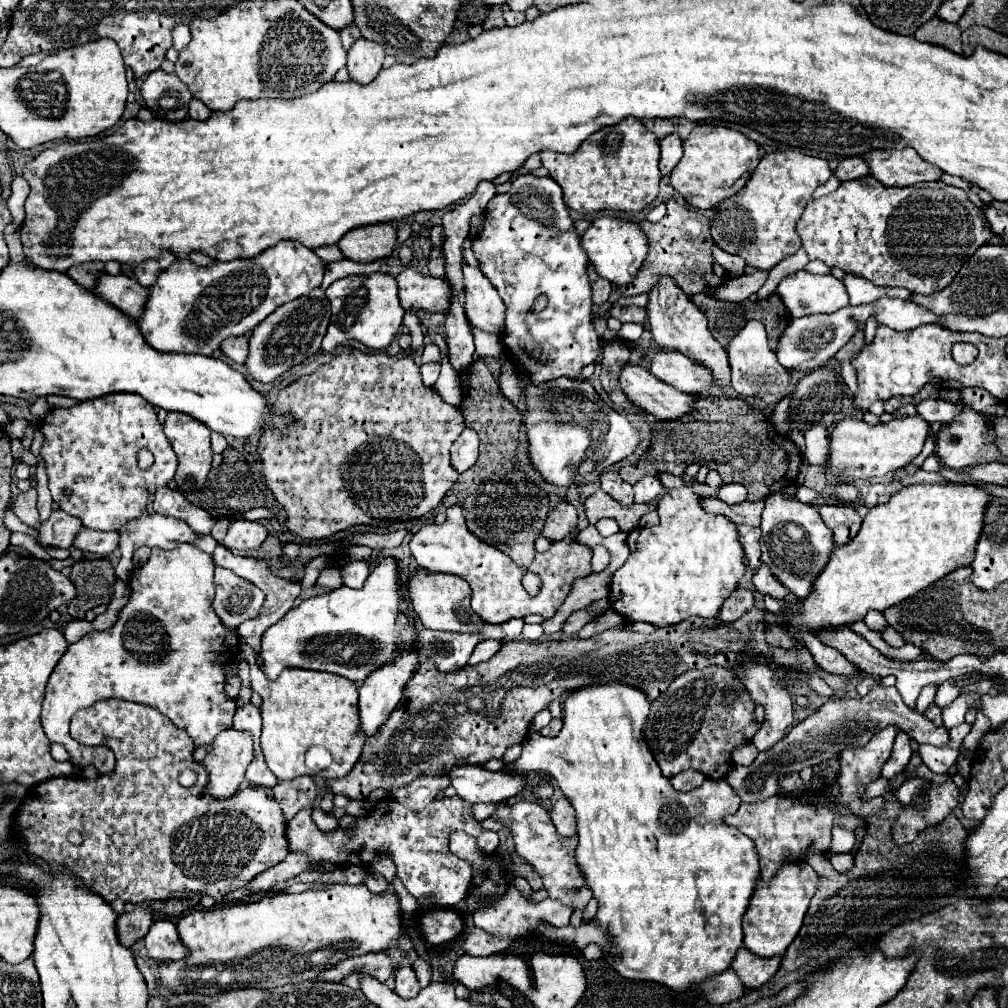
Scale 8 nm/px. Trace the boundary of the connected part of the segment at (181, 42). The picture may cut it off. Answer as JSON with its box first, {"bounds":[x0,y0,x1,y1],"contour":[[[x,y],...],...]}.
{"bounds":[172,24,190,50],"contour":[[[176,24],[172,34],[174,34],[174,48],[176,50],[182,50],[190,42],[190,30],[186,24]]]}

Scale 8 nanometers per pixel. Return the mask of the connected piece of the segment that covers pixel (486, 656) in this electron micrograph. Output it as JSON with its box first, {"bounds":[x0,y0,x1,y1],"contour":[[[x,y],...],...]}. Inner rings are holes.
{"bounds":[470,640,502,664],"contour":[[[486,640],[484,644],[476,646],[476,652],[472,654],[470,664],[478,664],[478,662],[486,662],[486,660],[490,660],[500,648],[502,648],[502,640]]]}

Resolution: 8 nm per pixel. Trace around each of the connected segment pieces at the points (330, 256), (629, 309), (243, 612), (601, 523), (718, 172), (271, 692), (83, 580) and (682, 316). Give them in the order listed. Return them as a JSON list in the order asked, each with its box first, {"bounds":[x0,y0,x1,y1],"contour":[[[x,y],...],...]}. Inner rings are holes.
[{"bounds":[314,244,344,264],"contour":[[[336,244],[334,246],[324,246],[324,248],[316,248],[314,252],[324,260],[324,264],[332,264],[332,262],[344,260],[344,254],[340,252],[340,248]]]},{"bounds":[608,304,646,324],"contour":[[[614,304],[614,306],[610,306],[608,314],[618,318],[620,322],[640,322],[640,324],[644,324],[644,320],[646,320],[646,310],[638,308],[638,306],[618,306],[618,304]]]},{"bounds":[214,566,264,630],"contour":[[[216,566],[216,596],[214,610],[228,630],[238,628],[242,622],[256,618],[264,594],[252,582],[236,576],[232,570]]]},{"bounds":[596,518,620,538],"contour":[[[603,518],[599,520],[596,524],[596,528],[599,531],[600,535],[604,538],[620,531],[618,524],[616,524],[616,522],[614,522],[614,519],[611,518]]]},{"bounds":[670,126,760,208],"contour":[[[696,126],[690,136],[684,140],[684,156],[680,160],[680,164],[672,170],[670,174],[670,184],[680,192],[680,196],[694,208],[714,208],[720,200],[740,192],[744,188],[744,184],[750,180],[752,172],[756,170],[760,162],[760,148],[756,142],[752,142],[748,136],[732,130],[732,128],[724,128],[724,126]]]},{"bounds":[237,643,364,780],"contour":[[[240,643],[237,658],[248,662],[250,684],[262,696],[262,736],[260,748],[268,764],[268,742],[282,742],[280,760],[276,762],[274,776],[278,780],[292,780],[296,776],[310,774],[312,770],[304,764],[304,754],[312,746],[324,746],[332,754],[332,766],[322,770],[322,778],[342,778],[360,758],[364,746],[364,734],[360,732],[360,714],[358,714],[358,688],[352,680],[340,678],[336,674],[312,672],[312,670],[284,670],[278,680],[270,682],[258,668],[255,651],[247,644]]]},{"bounds":[68,560,114,618],"contour":[[[82,560],[72,566],[70,574],[76,586],[76,598],[68,604],[68,614],[72,618],[84,618],[88,610],[108,604],[114,596],[114,568],[108,560]]]},{"bounds":[646,276,730,392],"contour":[[[664,276],[658,282],[658,286],[650,290],[650,300],[646,310],[648,310],[652,338],[658,346],[684,352],[684,356],[688,356],[694,364],[704,366],[712,374],[714,386],[718,386],[722,392],[730,388],[730,364],[724,346],[714,340],[714,336],[708,330],[706,316],[692,304],[692,300],[680,288],[676,288],[670,276]]]}]

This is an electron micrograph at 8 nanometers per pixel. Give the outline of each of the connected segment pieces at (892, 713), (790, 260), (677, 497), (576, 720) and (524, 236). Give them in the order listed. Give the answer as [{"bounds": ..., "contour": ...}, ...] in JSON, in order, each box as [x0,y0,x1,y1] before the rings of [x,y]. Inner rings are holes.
[{"bounds":[726,680,948,802],"contour":[[[876,680],[874,688],[864,698],[840,698],[828,700],[818,712],[808,716],[804,722],[796,724],[774,748],[768,752],[760,752],[752,766],[734,766],[726,776],[726,782],[738,792],[742,802],[760,802],[774,794],[778,794],[778,778],[782,774],[802,770],[806,766],[818,766],[830,758],[838,758],[844,748],[862,748],[870,742],[870,738],[886,728],[888,724],[898,726],[918,744],[934,744],[944,746],[948,742],[948,730],[934,726],[926,716],[912,712],[896,688],[886,688]]]},{"bounds":[758,248,808,298],"contour":[[[800,248],[796,254],[788,256],[784,262],[776,264],[776,268],[772,268],[772,270],[770,270],[770,276],[768,276],[766,284],[758,290],[758,298],[770,296],[770,294],[776,290],[778,282],[780,282],[784,276],[794,274],[794,272],[798,272],[798,270],[804,270],[804,266],[806,266],[806,264],[808,264],[808,254],[806,254],[806,250],[804,250],[804,248]]]},{"bounds":[610,486,744,628],"contour":[[[688,486],[672,488],[658,500],[660,524],[652,528],[634,528],[628,534],[630,556],[622,568],[616,570],[610,584],[610,608],[626,620],[640,620],[658,628],[674,626],[690,616],[714,618],[718,616],[724,600],[736,590],[738,580],[744,576],[744,548],[738,540],[734,522],[720,514],[708,514],[700,506],[700,496]]]},{"bounds":[506,684,760,994],"contour":[[[624,684],[588,686],[588,688],[580,688],[576,692],[570,692],[566,702],[564,702],[564,726],[562,726],[560,734],[554,738],[542,736],[538,732],[528,734],[528,738],[524,742],[522,756],[516,762],[512,762],[506,768],[506,772],[544,772],[558,782],[560,790],[564,792],[564,796],[568,798],[568,802],[576,810],[576,828],[578,828],[576,860],[580,860],[580,866],[584,868],[584,878],[588,880],[588,886],[592,888],[594,898],[598,900],[598,914],[594,916],[594,924],[556,928],[552,924],[548,926],[548,924],[540,922],[536,926],[536,932],[540,934],[540,938],[544,942],[562,942],[579,950],[586,948],[588,944],[598,944],[604,950],[604,956],[616,960],[612,968],[620,976],[632,978],[632,980],[658,982],[658,984],[680,994],[680,992],[688,992],[694,984],[700,984],[712,976],[718,976],[720,972],[724,972],[730,966],[732,958],[736,956],[738,948],[742,946],[742,916],[744,916],[748,900],[754,892],[754,884],[760,876],[760,866],[758,866],[758,856],[756,856],[756,850],[752,846],[752,840],[748,840],[748,836],[744,836],[738,828],[726,826],[722,820],[722,816],[734,814],[738,810],[726,808],[734,808],[734,800],[740,800],[724,780],[720,780],[720,782],[706,780],[700,788],[696,788],[688,794],[672,792],[672,788],[668,788],[668,778],[664,778],[660,768],[656,768],[656,760],[652,760],[652,754],[648,752],[648,746],[644,744],[642,726],[648,720],[648,710],[650,710],[648,698],[640,690],[634,690],[634,688],[624,686]]]},{"bounds":[472,176,598,384],"contour":[[[516,176],[512,180],[512,190],[508,194],[496,194],[484,212],[484,226],[480,234],[474,238],[472,250],[480,264],[482,274],[490,280],[490,284],[498,290],[502,302],[506,304],[506,326],[502,334],[504,350],[516,356],[510,356],[520,372],[524,372],[532,384],[544,384],[556,380],[560,376],[566,378],[580,378],[584,366],[594,364],[598,360],[598,334],[592,326],[592,296],[590,296],[590,282],[586,274],[588,256],[580,244],[580,238],[572,238],[564,242],[564,234],[572,236],[574,220],[570,218],[570,210],[562,200],[562,188],[552,178],[538,178],[538,176]],[[538,296],[546,296],[548,304],[544,316],[532,312],[532,304]]]}]

